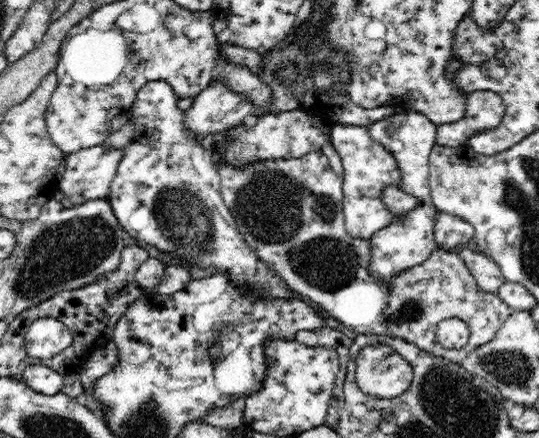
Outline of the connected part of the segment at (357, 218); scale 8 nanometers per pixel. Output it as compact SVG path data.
M336 125L329 139L339 153L344 168L342 189L345 229L351 237L369 240L376 231L399 220L388 210L380 195L388 185L401 185L400 168L395 157L371 138L365 126Z

